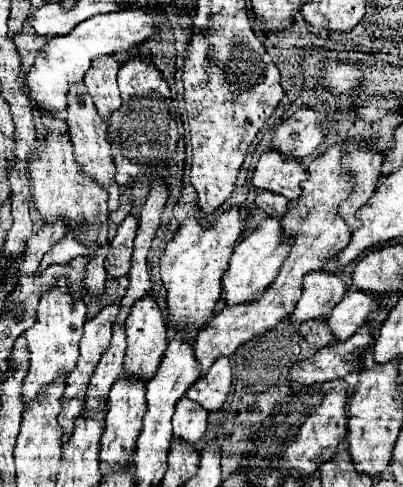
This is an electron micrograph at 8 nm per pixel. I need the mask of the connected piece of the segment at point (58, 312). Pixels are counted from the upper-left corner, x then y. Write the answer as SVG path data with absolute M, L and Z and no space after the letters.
M57 278L53 288L41 296L39 306L37 306L37 322L25 332L27 342L29 342L29 352L31 352L29 374L23 380L23 402L25 404L35 400L39 390L51 384L61 374L67 376L77 364L79 340L83 334L83 324L85 324L85 312L87 312L85 302L79 302L71 296L69 284L65 278Z

